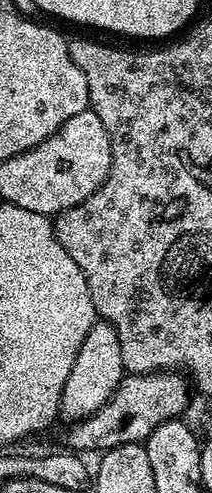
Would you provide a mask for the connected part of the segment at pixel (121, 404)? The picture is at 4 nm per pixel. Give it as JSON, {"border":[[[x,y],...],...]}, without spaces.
{"border":[[[178,372],[126,374],[121,384],[114,389],[113,396],[102,407],[71,425],[74,427],[66,434],[66,442],[70,445],[67,447],[74,452],[105,452],[124,444],[145,443],[146,438],[152,436],[156,428],[160,428],[160,424],[183,417],[182,413],[190,402],[189,393],[187,379]]]}

